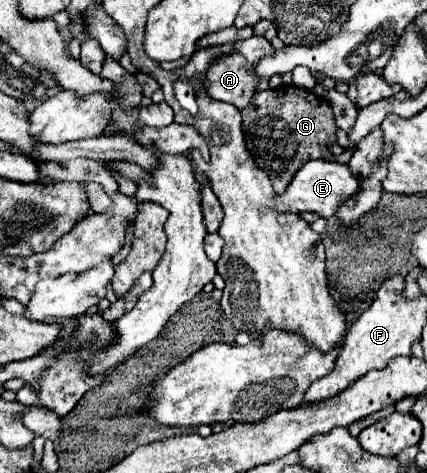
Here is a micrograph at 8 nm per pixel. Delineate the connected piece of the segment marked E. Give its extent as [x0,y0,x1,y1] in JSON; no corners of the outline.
[275,161,361,217]

